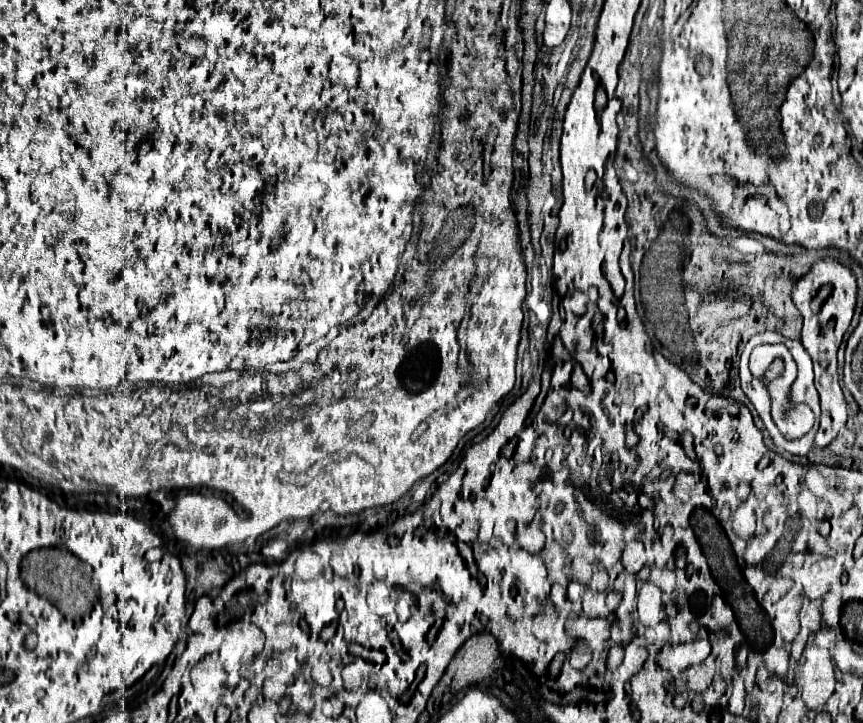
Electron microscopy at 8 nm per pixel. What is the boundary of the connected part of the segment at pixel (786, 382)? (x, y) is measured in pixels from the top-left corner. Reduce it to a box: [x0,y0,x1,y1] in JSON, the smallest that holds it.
[772,345,814,437]

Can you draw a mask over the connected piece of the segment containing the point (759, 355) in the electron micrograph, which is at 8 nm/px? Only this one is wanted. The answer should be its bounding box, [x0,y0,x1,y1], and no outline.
[750,345,776,377]

